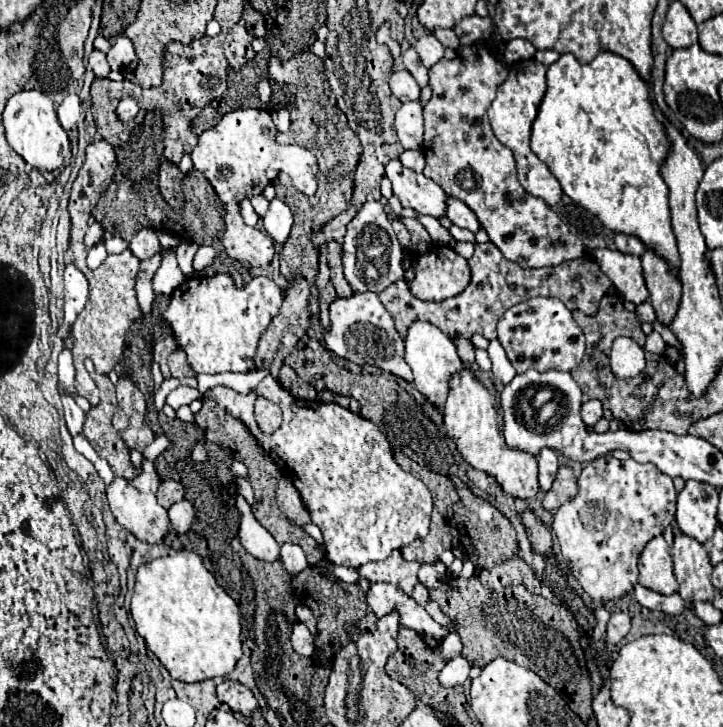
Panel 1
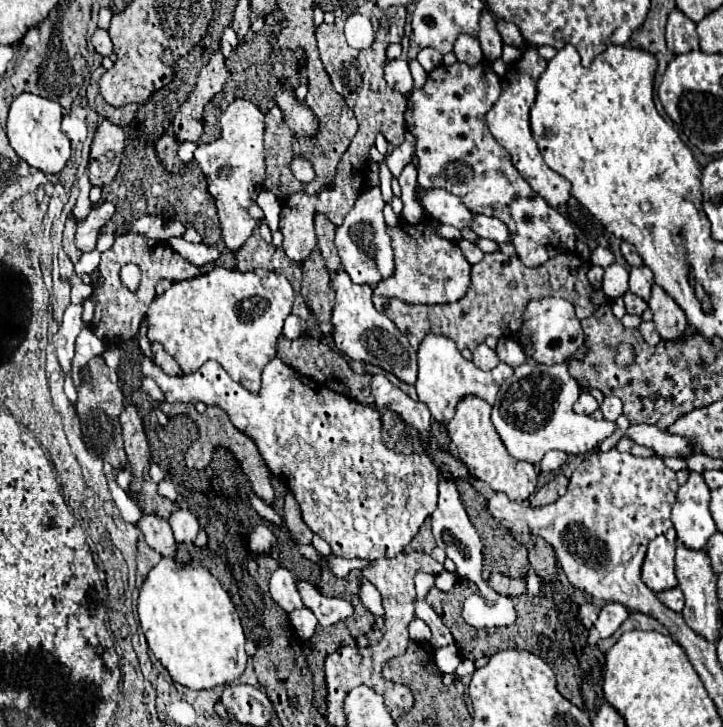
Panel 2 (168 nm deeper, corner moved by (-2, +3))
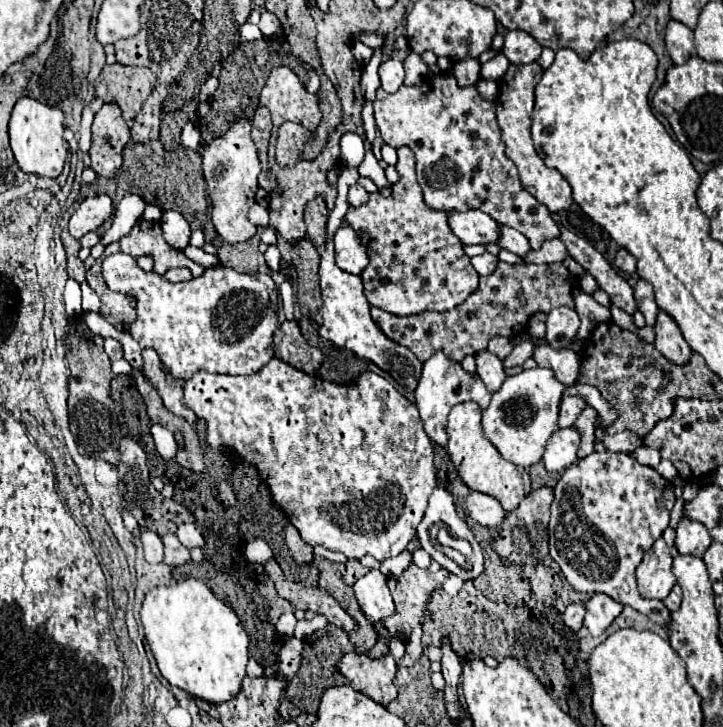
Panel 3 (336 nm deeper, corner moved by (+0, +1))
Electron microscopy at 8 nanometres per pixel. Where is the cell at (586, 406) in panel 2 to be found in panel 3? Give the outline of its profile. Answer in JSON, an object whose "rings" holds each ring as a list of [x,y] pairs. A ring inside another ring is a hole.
{"rings":[[[563,397],[563,403],[559,403],[559,427],[571,427],[585,405],[581,397]]]}

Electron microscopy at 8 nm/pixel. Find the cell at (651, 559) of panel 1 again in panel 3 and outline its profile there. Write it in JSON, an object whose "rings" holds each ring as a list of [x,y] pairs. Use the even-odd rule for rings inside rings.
{"rings":[[[659,537],[637,567],[637,589],[645,599],[663,601],[669,595],[671,587],[675,585],[671,565],[673,557],[669,553],[669,547],[663,537]]]}

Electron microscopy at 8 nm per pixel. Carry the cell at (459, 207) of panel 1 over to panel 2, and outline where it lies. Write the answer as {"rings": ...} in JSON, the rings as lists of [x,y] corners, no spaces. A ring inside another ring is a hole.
{"rings":[[[473,215],[473,225],[471,229],[485,239],[493,239],[495,243],[509,243],[509,231],[507,227],[495,219],[495,217],[487,217],[487,215]]]}

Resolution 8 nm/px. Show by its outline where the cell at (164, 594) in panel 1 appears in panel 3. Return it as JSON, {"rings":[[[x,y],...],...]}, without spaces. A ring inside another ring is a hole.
{"rings":[[[199,579],[177,581],[147,593],[141,609],[147,643],[161,675],[175,687],[221,705],[241,691],[249,661],[249,637],[235,611],[219,601]]]}

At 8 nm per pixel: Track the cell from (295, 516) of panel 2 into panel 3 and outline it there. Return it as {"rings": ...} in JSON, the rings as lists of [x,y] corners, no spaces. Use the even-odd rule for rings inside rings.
{"rings":[[[291,523],[287,525],[285,535],[287,535],[287,537],[285,537],[285,541],[287,541],[287,547],[289,547],[289,551],[291,551],[293,561],[295,561],[299,567],[309,565],[309,563],[311,563],[311,559],[313,559],[313,547],[311,547],[311,545],[307,545],[307,543],[301,539],[299,531],[297,531]]]}

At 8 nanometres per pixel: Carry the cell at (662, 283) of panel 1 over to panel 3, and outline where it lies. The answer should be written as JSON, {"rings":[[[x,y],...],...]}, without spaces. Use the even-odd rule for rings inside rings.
{"rings":[[[659,311],[655,333],[657,333],[655,347],[665,359],[669,359],[675,365],[687,365],[689,363],[693,351],[687,345],[687,341],[683,339],[677,323],[665,311]]]}

